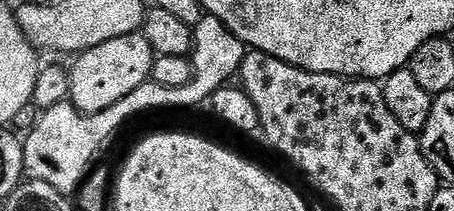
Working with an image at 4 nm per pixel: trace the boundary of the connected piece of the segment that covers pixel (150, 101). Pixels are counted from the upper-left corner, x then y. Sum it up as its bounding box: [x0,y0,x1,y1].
[23,16,246,195]

